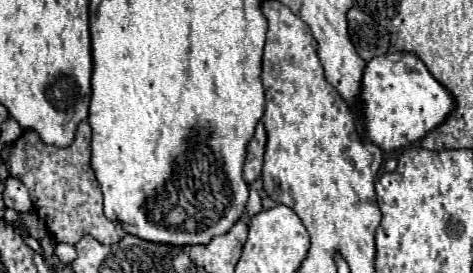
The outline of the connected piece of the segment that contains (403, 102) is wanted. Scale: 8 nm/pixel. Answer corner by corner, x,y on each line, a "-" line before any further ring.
405,53
373,57
363,75
363,91
359,99
365,119
365,135
383,151
405,149
411,143
421,141
455,111
455,97
429,73
425,63
415,59
415,65
409,67
405,57

